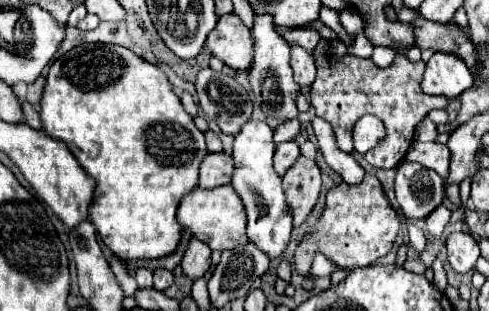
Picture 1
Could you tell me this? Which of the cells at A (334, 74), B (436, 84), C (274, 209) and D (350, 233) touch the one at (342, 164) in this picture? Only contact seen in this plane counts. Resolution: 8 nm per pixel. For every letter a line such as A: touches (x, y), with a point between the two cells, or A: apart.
A: touches (333, 134)
B: apart
C: apart
D: touches (354, 184)

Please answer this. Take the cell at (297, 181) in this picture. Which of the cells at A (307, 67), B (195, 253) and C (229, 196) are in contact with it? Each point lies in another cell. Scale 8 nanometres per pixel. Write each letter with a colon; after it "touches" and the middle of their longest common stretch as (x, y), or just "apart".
A: apart
B: apart
C: apart

